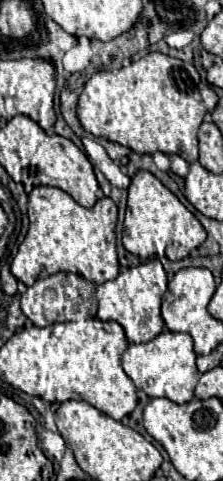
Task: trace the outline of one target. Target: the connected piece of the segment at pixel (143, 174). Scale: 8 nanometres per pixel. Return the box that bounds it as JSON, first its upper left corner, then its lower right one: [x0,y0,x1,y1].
[123,170,207,260]

